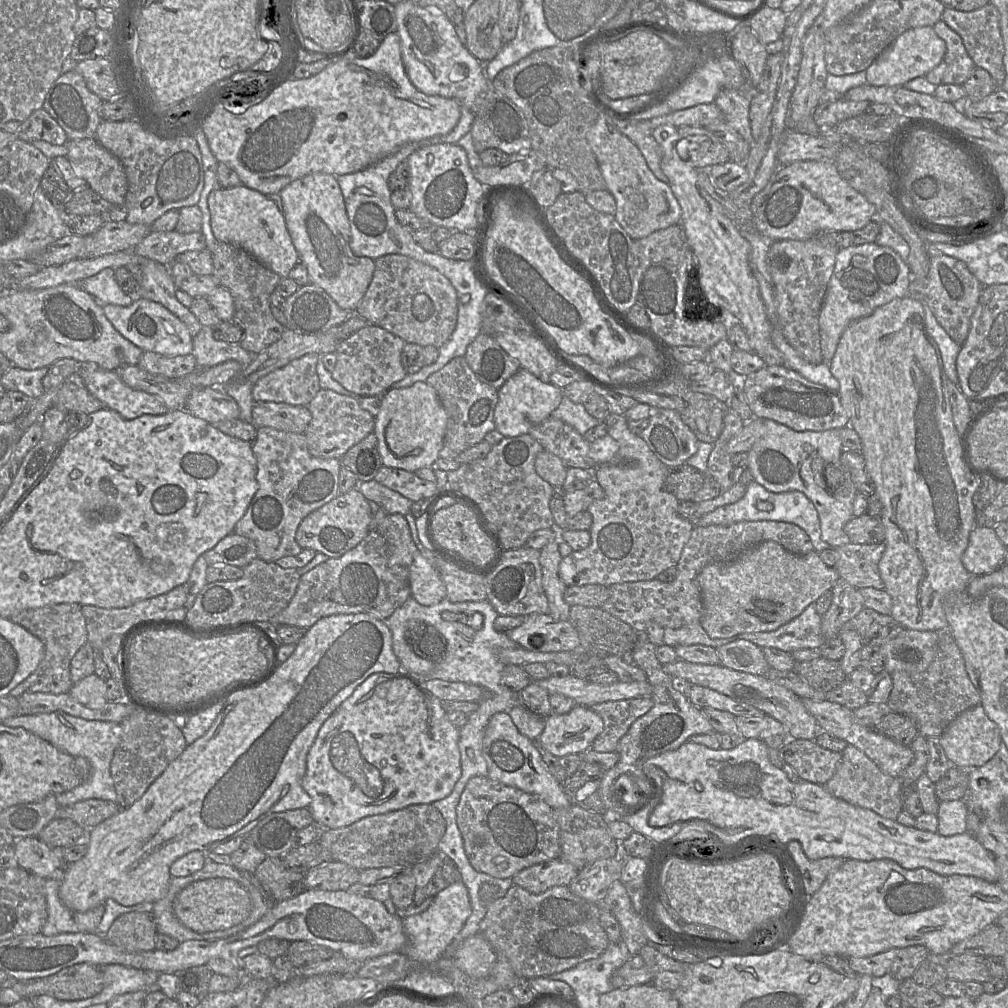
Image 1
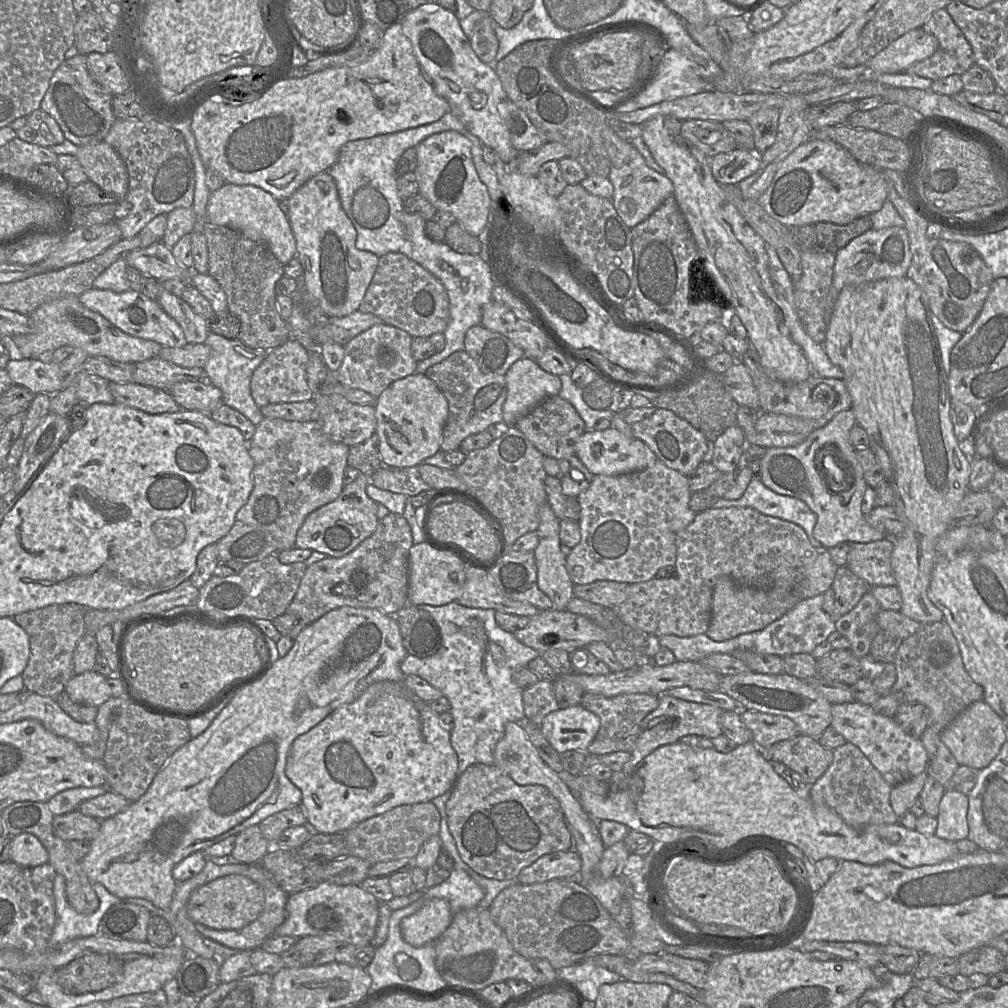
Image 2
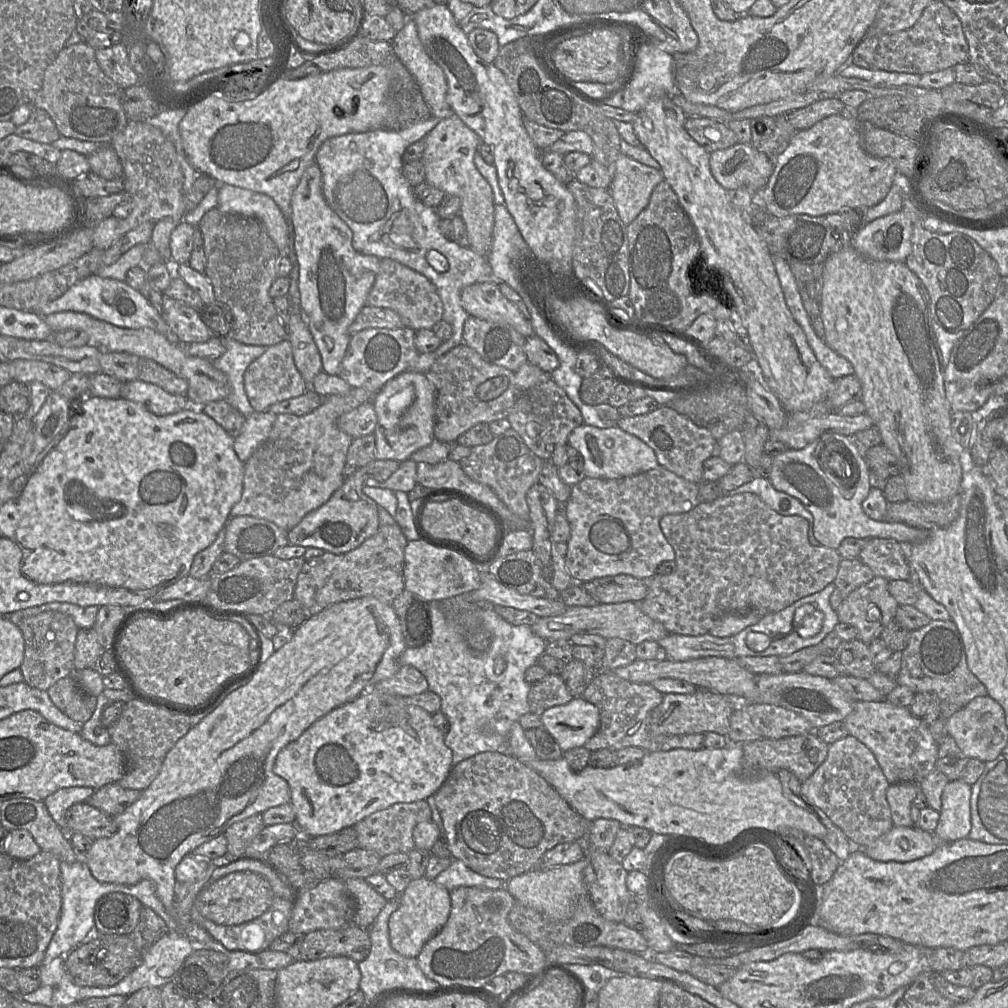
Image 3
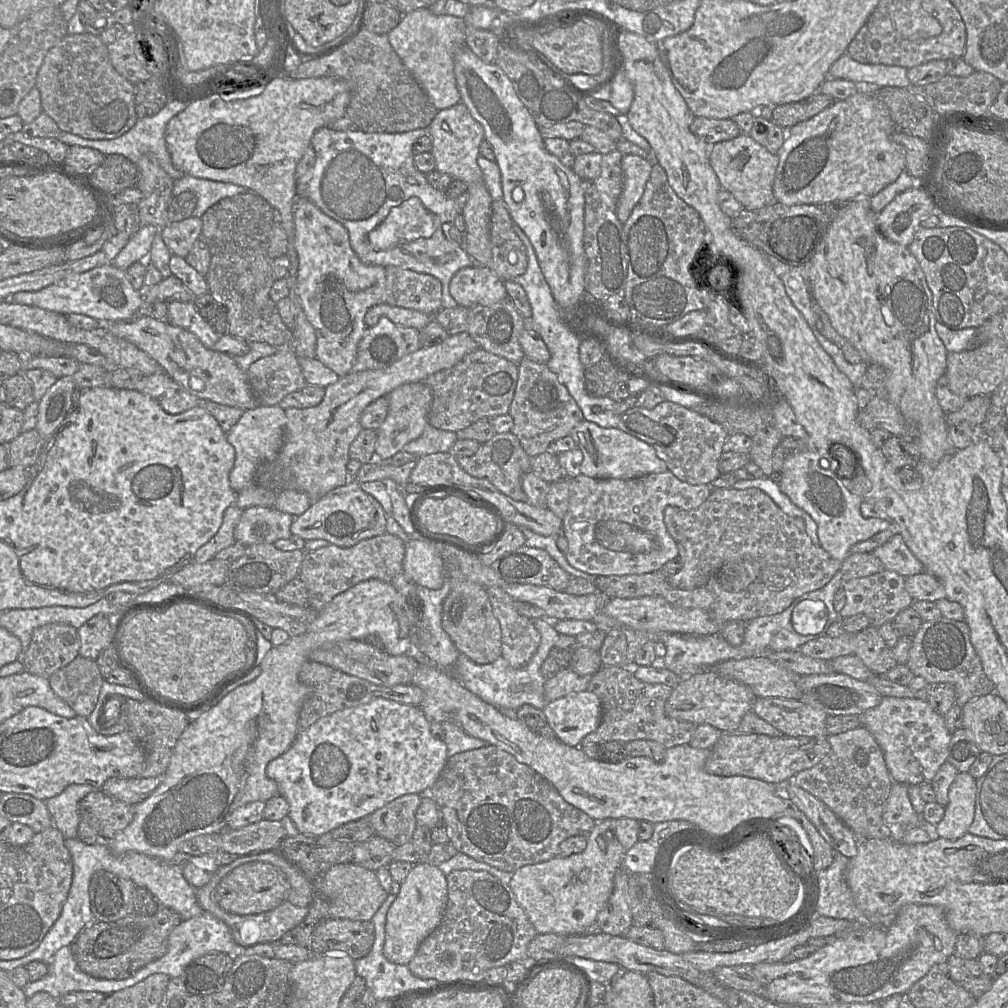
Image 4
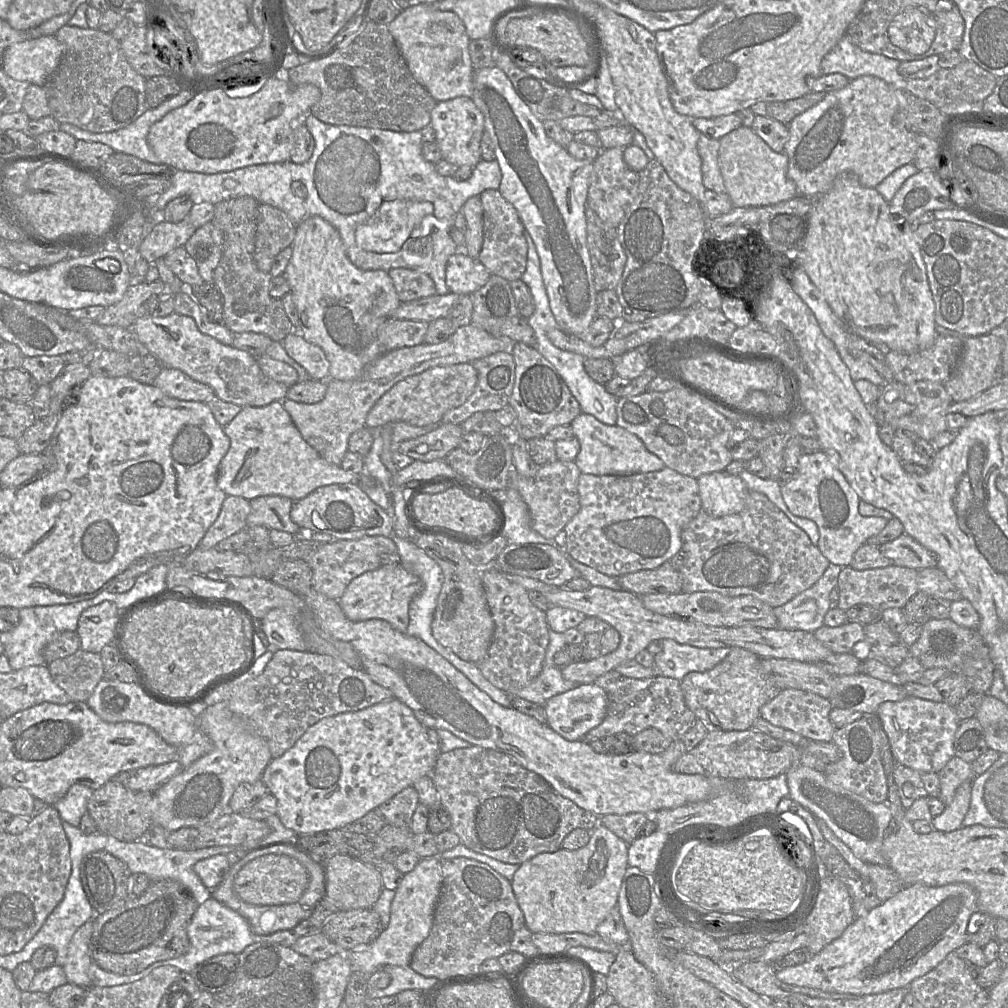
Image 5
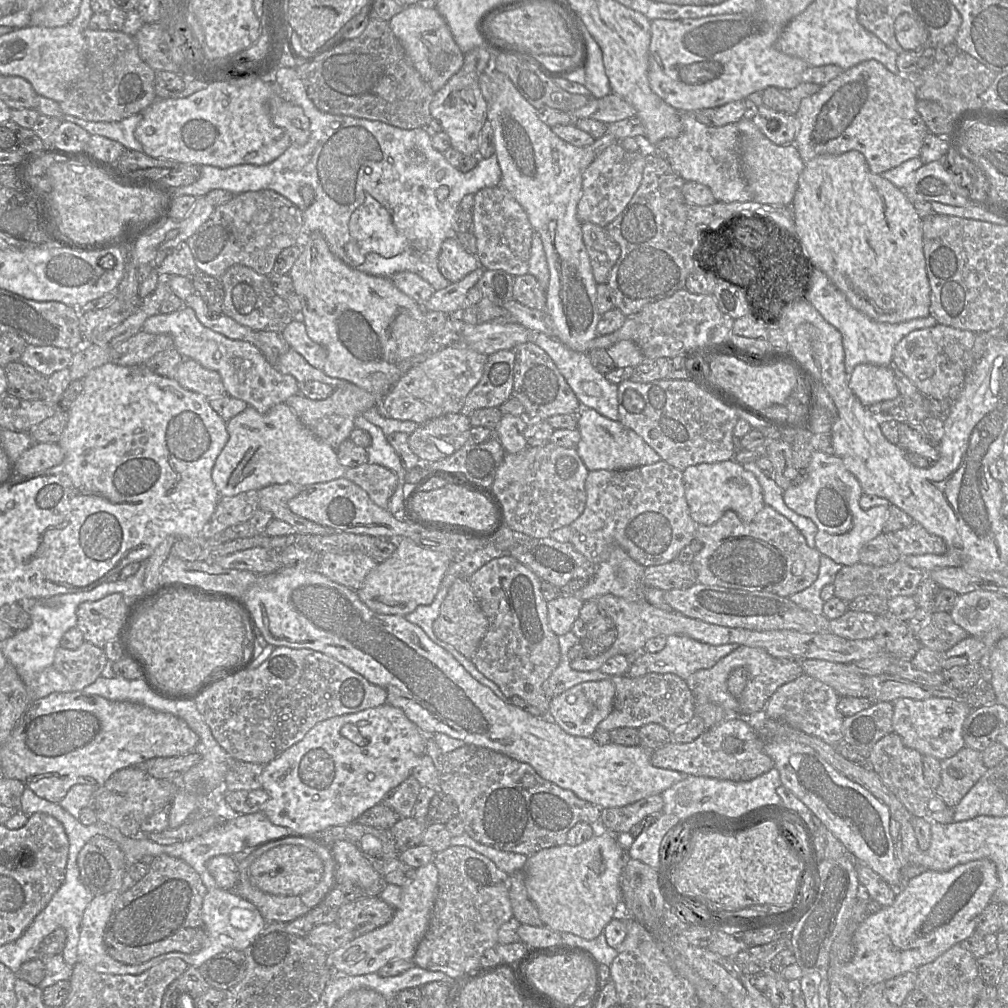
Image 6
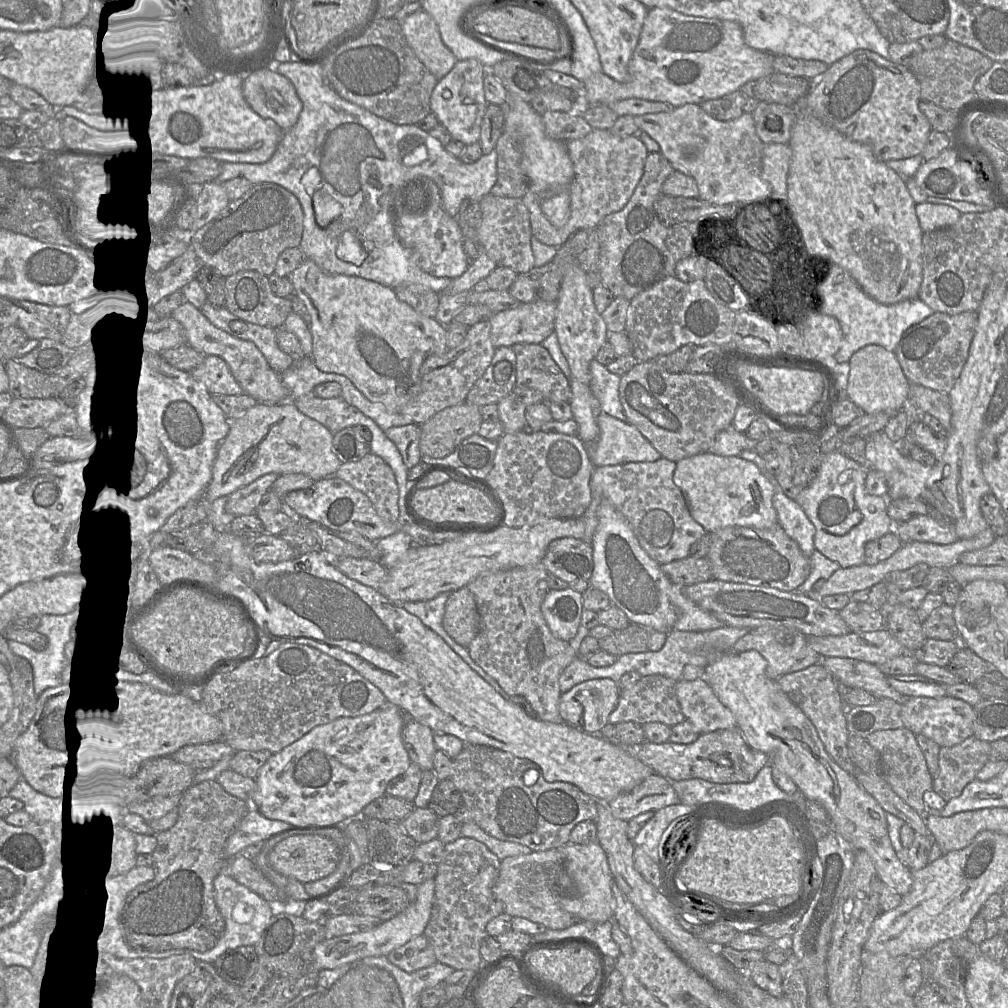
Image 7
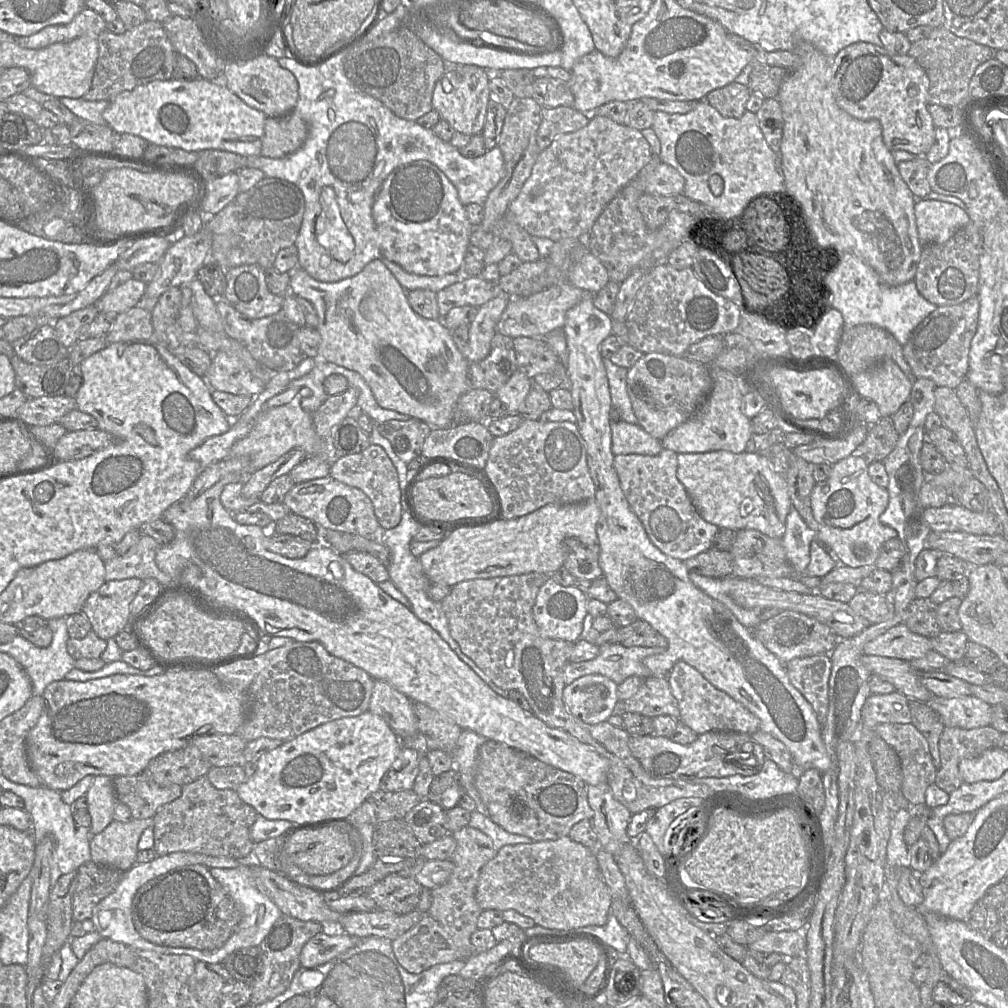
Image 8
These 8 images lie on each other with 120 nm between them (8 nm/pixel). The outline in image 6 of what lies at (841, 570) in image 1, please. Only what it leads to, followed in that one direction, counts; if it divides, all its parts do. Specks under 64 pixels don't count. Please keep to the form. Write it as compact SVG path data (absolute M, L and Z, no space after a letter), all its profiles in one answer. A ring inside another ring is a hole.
M913 523L908 528L887 535L892 535L892 542L901 554L901 558L909 555L942 555L948 551L941 537L929 533L919 523Z

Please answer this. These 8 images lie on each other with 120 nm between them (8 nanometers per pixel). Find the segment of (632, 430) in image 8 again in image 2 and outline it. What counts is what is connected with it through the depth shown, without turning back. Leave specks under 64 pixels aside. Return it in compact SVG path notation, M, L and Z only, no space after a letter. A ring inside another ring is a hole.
M615 428L585 431L575 444L575 455L593 475L618 476L651 467L658 460L654 452L640 439L627 437Z

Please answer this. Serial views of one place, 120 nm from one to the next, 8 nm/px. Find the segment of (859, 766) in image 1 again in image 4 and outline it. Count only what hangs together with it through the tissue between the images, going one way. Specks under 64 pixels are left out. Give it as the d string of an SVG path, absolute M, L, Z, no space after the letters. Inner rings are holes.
M863 726L844 733L828 735L827 741L831 746L830 753L814 767L795 774L787 781L787 785L798 786L820 799L858 838L892 838L891 827L884 823L882 815L894 782L877 741Z

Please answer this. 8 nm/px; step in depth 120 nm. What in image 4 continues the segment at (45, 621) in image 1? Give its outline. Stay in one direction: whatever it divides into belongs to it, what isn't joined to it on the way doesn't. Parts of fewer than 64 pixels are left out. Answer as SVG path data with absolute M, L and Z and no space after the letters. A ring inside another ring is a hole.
M48 624L34 630L27 650L22 654L24 670L49 678L71 663L78 655L78 630L67 624Z

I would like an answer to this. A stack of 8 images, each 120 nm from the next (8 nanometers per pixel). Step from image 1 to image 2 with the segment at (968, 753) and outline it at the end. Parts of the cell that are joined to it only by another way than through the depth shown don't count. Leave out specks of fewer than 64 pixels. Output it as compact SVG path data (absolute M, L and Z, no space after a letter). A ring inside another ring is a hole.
M983 699L962 710L941 732L940 740L950 750L959 765L980 770L999 753L1006 734L1001 717Z

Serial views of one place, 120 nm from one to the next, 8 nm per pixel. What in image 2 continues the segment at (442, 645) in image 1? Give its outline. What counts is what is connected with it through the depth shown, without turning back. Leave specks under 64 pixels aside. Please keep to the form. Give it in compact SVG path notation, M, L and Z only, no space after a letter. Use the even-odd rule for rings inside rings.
M408 603L394 615L407 654L428 657L441 646L440 629L436 621L425 610Z

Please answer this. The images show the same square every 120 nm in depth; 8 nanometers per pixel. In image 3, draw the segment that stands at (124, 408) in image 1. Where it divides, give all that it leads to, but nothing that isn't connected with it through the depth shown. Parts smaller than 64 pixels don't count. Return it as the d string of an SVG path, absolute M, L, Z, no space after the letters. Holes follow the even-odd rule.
M140 379L124 383L121 397L144 405L157 416L175 414L190 407L187 396L168 393Z

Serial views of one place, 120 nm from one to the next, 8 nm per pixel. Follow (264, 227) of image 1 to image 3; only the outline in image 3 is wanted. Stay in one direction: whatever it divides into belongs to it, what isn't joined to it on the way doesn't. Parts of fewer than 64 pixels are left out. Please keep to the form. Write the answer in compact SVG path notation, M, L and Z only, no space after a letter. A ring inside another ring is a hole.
M219 184L217 208L224 213L260 221L277 246L280 256L286 256L291 240L291 226L270 196L229 184Z

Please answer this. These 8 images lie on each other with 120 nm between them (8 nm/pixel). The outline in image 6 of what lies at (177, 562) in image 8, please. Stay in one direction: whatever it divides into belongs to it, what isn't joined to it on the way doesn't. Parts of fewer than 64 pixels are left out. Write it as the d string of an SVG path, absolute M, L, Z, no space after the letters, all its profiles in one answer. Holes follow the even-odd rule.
M286 403L277 404L267 412L248 406L226 426L229 439L212 469L212 480L221 497L273 484L292 483L305 487L328 482L344 477L348 469L340 464L336 451L305 427ZM287 567L266 576L259 576L257 582L246 592L244 598L262 633L262 637L268 644L275 647L285 646L295 649L307 648L331 656L353 671L361 674L370 683L384 688L387 692L387 704L403 710L409 720L416 724L423 734L434 735L435 733L444 733L452 738L464 741L465 744L489 748L520 762L527 763L532 766L543 779L548 780L561 788L573 791L579 798L595 804L600 808L626 806L648 796L662 794L665 790L689 776L678 771L654 767L651 764L651 755L654 750L649 750L641 745L623 746L614 743L599 745L593 737L573 736L566 733L558 724L547 716L534 717L517 706L505 703L497 697L490 688L473 678L449 652L434 643L418 625L409 622L405 617L400 615L379 614L374 612L361 601L356 591L330 580L318 571L309 571L306 570L306 568Z

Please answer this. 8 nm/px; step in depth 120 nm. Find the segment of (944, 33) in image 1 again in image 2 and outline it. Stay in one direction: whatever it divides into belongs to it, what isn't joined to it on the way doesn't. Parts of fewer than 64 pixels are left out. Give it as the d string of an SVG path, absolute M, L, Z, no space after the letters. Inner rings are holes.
M946 8L935 11L921 28L938 39L938 48L931 57L913 64L902 73L934 81L950 75L961 76L975 64L970 43Z

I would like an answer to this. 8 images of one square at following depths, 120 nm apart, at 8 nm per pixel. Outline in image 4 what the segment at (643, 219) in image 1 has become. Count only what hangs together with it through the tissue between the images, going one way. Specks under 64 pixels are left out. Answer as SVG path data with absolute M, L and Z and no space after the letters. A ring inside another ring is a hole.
M626 154L622 156L621 167L624 183L616 205L616 215L624 224L643 195L652 163L646 158Z

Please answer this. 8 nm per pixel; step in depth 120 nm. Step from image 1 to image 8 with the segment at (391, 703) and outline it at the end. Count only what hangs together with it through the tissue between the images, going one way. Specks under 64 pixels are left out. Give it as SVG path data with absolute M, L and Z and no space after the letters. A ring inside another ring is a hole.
M370 711L324 723L263 754L255 773L236 792L248 805L269 820L288 820L294 825L311 821L344 821L371 794L380 790L383 776L402 748L401 740L386 721Z

